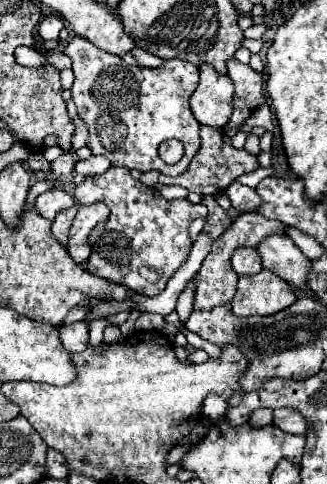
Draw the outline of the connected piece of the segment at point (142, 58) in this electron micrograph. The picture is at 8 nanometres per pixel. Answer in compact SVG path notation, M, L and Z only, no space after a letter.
M135 49L131 55L139 61L141 67L159 67L159 65L165 63L165 59L157 57L157 55L153 55L153 53L147 53L147 51L143 51L143 49Z

